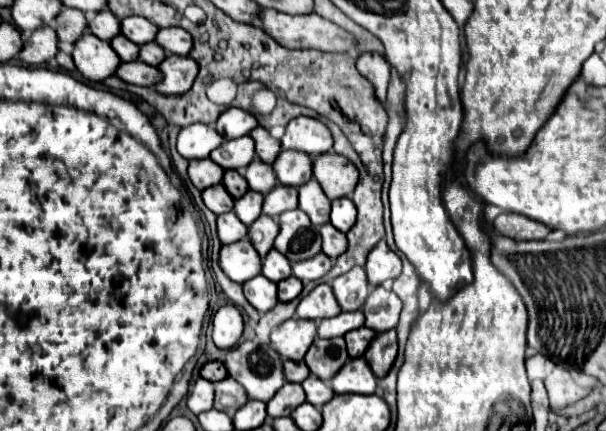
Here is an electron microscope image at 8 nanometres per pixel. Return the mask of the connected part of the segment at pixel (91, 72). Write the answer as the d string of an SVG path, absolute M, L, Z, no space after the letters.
M86 30L80 42L76 42L72 58L82 76L90 82L102 82L114 76L116 68L122 64L110 42L96 38L90 30Z

